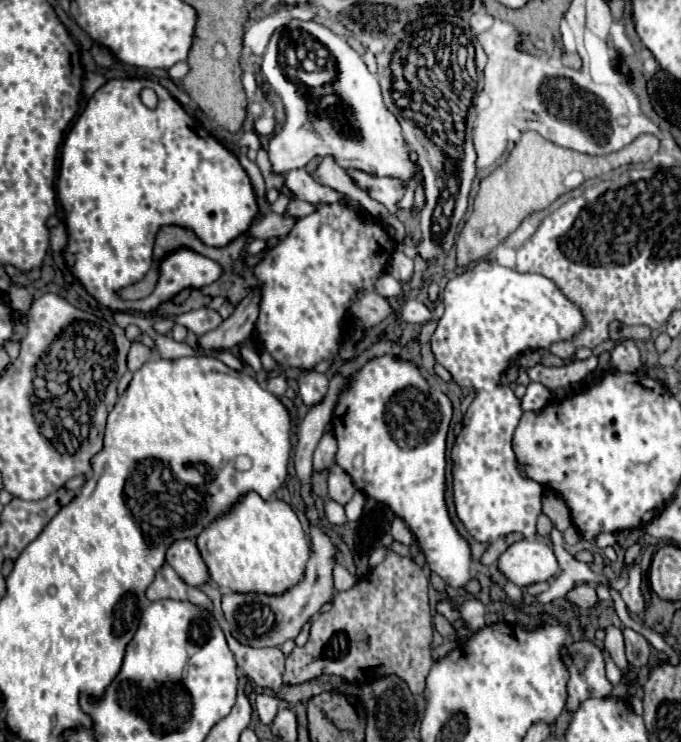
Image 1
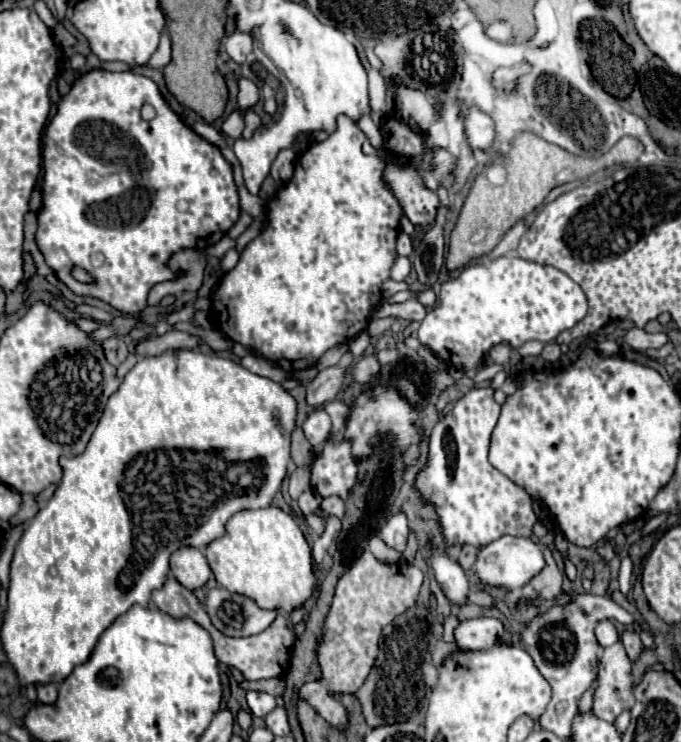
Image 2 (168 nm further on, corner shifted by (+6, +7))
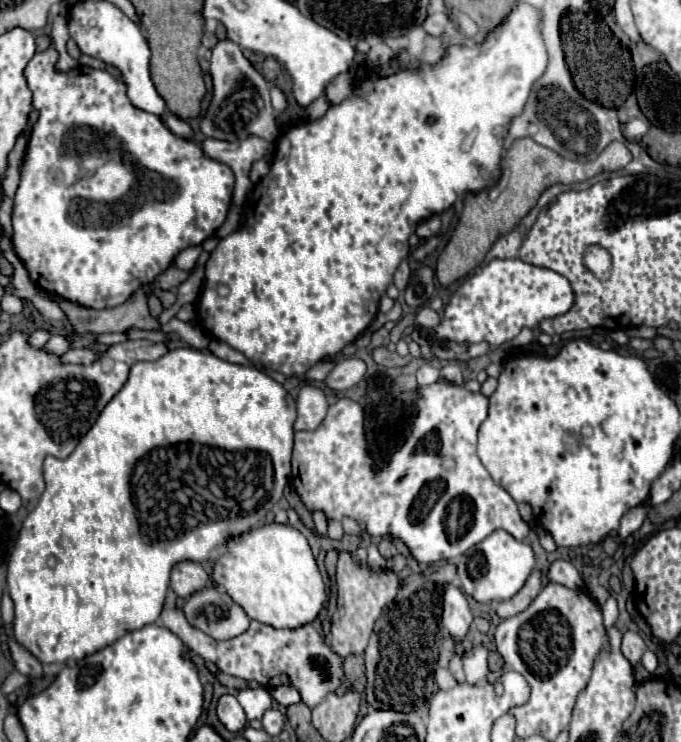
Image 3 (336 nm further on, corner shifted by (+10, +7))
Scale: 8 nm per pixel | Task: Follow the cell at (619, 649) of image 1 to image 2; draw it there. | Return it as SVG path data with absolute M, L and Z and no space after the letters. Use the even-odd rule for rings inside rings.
M620 642L602 650L598 678L594 688L592 714L600 720L614 722L616 716L634 706L634 680L632 660Z

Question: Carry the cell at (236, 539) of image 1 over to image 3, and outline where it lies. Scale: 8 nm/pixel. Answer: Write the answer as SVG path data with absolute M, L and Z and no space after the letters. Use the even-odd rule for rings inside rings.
M260 524L238 538L228 538L214 562L212 580L240 604L252 620L274 628L298 628L310 624L324 600L324 580L318 572L306 536L288 524Z

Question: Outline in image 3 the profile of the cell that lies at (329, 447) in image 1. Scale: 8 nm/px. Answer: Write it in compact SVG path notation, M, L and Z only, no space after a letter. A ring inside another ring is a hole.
M304 386L298 394L296 404L298 404L298 418L294 422L296 432L316 430L328 412L328 402L324 392L314 386Z

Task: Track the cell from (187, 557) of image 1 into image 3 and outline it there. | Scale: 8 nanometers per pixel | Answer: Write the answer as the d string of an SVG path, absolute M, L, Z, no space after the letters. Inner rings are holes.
M180 562L172 568L172 580L170 580L170 588L180 596L180 598L188 598L194 592L202 590L204 584L208 582L208 574L202 568L202 564L198 562Z

